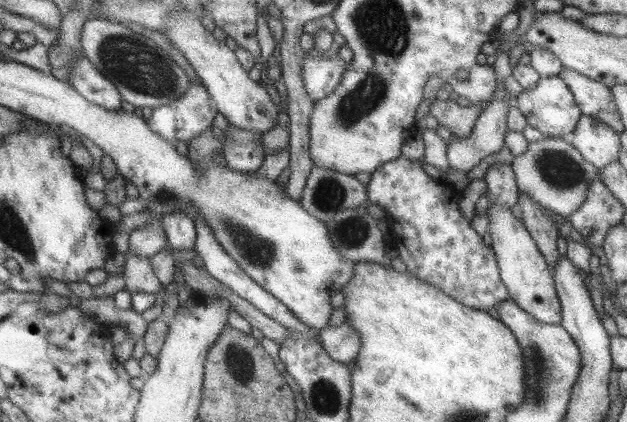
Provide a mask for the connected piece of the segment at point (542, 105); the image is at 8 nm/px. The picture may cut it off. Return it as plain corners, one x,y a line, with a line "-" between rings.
559,75
541,77
536,82
535,88
524,89
517,95
517,103
518,110
524,115
526,122
546,137
569,138
582,115
580,106
575,103
573,93

